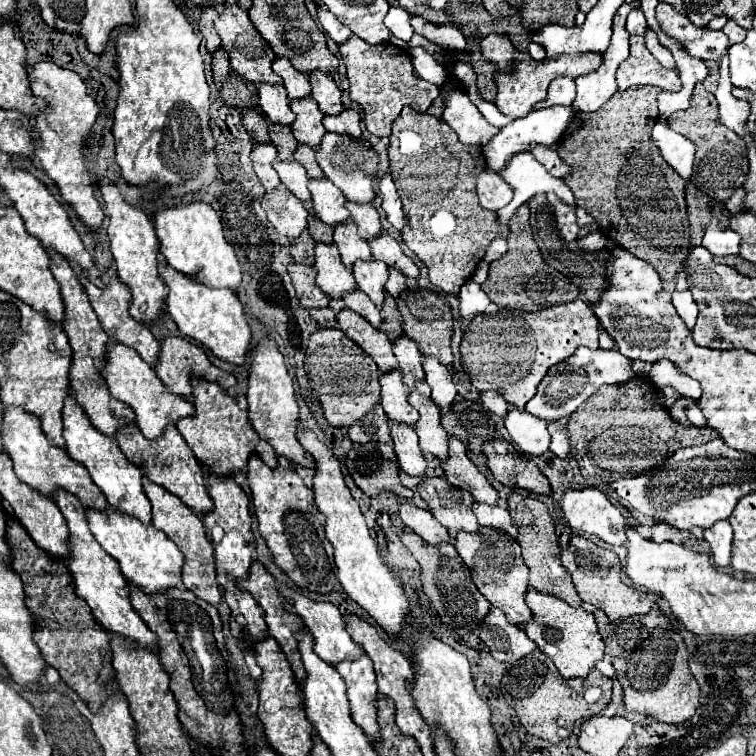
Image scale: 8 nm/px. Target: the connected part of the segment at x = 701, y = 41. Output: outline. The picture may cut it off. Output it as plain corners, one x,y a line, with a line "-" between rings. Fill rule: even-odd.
670,3
656,5
656,19
660,29
666,35
672,35
672,39
680,43
682,51
696,59
720,63
730,49
730,41
722,29
710,29
706,25
696,27
688,15
676,11

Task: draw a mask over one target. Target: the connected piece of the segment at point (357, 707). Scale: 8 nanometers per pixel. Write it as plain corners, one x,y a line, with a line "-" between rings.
362,653
354,661
344,659
344,661
336,663
334,669
346,681
354,723
362,727
362,731
366,733
366,737
370,741
378,741
380,729
376,723
376,707
374,707
374,699
378,695
378,685
376,685
372,659
368,659
368,655

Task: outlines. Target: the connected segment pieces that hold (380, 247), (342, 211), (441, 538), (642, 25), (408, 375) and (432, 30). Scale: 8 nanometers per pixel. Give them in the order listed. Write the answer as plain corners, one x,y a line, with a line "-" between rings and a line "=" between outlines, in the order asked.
382,233
378,239
372,239
370,249
376,261
384,261
388,267
398,269
406,277
412,277
412,279
420,277
420,269
416,267
416,263
402,253
398,241
392,239
388,233
=
312,179
310,181
310,193
312,193
312,203
316,209
316,215
326,223
326,225
340,225
350,219
348,209
344,207
346,197
336,189
334,183
328,179
=
404,503
400,505
400,517
406,527
410,527
416,535
420,535
426,543
434,547
450,541
448,531
434,519
434,515
428,509
420,509
416,505
=
634,9
632,13
628,13
628,19
626,19
626,29
630,31
630,35
634,33
644,33
646,31
646,17
642,13
642,9
=
402,335
398,341
394,341
394,355
398,357
400,371
404,375
404,383
412,389
418,381
424,381
424,369
422,369
422,353
418,351
416,343
=
413,16
410,24
418,35
424,35
426,39
438,43
444,49
452,51
464,51
468,47
468,39
460,33
458,27
452,25
438,25
432,23
422,23
422,17

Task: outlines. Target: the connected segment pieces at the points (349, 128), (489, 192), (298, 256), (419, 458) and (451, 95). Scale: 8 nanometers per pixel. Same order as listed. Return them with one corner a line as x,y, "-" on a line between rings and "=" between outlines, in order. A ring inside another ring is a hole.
344,109
340,115
328,115
324,117
324,127
330,133
350,135
350,137
362,137
360,129
360,113
354,109
=
486,169
480,177
478,177
478,197
480,197
480,205
488,211
498,211
502,207
506,207
512,201
512,187
508,187
508,183
504,183
504,179
500,179
498,173
=
304,231
290,247
290,253
294,257
296,263
310,263
314,265
314,247
316,247
316,241
310,237
308,231
=
390,423
390,435
394,439
394,451
396,451
400,469
412,477
424,477
426,459
418,445
418,435
414,427
=
442,85
444,113
442,119
458,133
460,141
466,145
484,145
492,135
498,133
498,127
492,127
476,109
476,105
454,85

